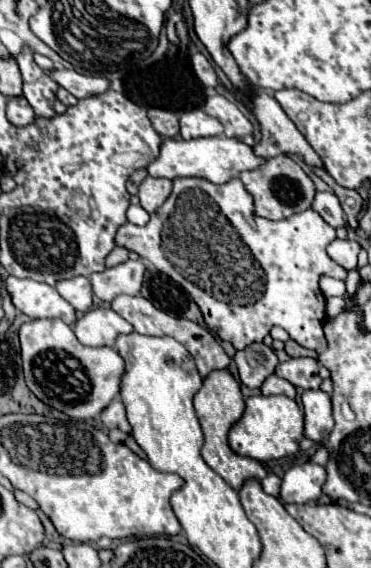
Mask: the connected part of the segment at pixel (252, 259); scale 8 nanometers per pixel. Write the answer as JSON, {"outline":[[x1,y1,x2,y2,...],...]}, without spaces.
{"outline":[[175,179,169,199,155,213,151,213,149,223,143,227,133,223,121,225,115,235,115,245,135,251,157,271,179,283,201,309,209,331,221,341,229,341,235,349,263,341,271,327,279,325,299,345,321,353,327,347,327,339,323,335,327,315,325,297,319,289,319,277,323,273,335,279,347,277,347,271,339,263,333,263,325,251,333,239,335,229,313,209,281,221,253,215,253,195,245,191,245,185,239,179,231,179,221,187,205,179]]}

